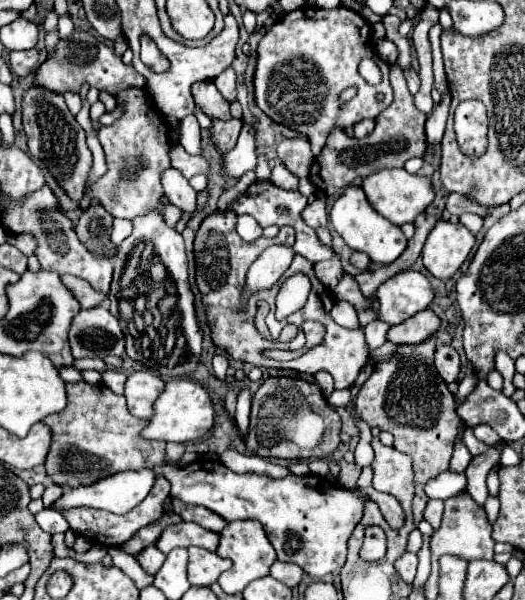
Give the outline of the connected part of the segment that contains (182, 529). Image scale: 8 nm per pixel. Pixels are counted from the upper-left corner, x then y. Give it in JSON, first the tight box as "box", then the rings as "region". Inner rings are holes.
{"box":[155,522,221,554],"region":[[[179,522],[175,526],[167,526],[155,546],[163,554],[169,554],[177,546],[185,546],[185,548],[199,546],[199,548],[215,552],[219,546],[219,538],[221,536],[217,532],[205,530],[203,526],[199,526],[195,522]]]}

